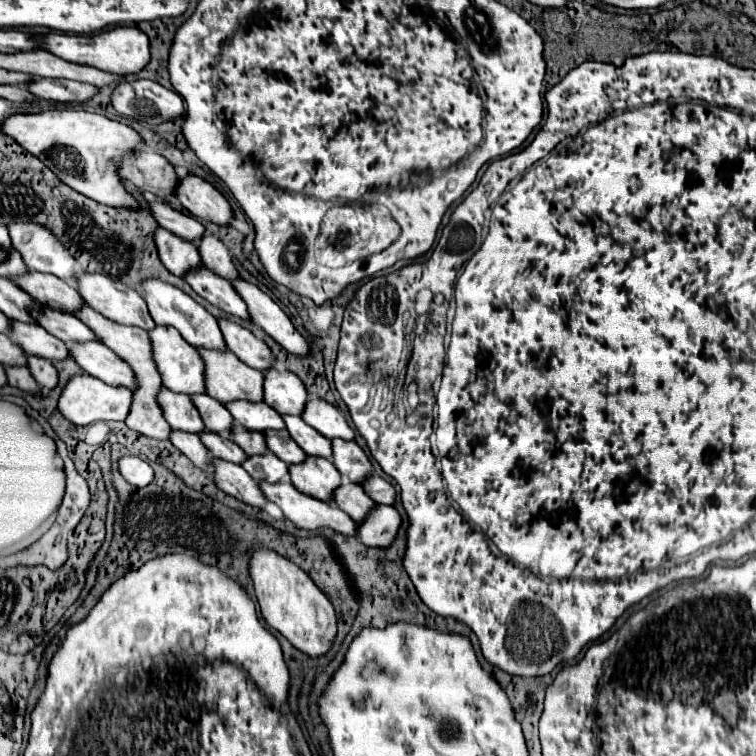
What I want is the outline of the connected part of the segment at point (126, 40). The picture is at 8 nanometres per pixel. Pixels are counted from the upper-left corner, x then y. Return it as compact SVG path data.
M115 27L109 31L101 31L97 35L65 35L65 33L47 33L37 39L45 51L51 51L57 57L63 57L73 63L91 65L109 73L127 75L139 73L151 59L149 53L149 37L137 27Z

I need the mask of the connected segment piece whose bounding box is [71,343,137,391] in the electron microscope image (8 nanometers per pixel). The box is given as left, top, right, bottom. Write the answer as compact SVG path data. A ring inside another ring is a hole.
M75 343L71 345L71 357L79 367L103 383L137 391L137 377L133 375L133 369L109 351L109 347L103 347L103 343Z

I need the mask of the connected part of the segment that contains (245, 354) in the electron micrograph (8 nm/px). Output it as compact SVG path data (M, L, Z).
M219 319L219 329L225 337L225 343L229 351L233 351L243 363L247 363L253 369L267 371L273 365L273 353L267 347L265 341L257 339L249 329L245 329L239 323Z

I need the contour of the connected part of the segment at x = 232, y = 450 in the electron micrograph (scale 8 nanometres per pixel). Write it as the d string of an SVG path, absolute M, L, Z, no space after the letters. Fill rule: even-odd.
M203 433L201 441L209 447L211 455L215 455L217 459L223 459L223 461L229 461L229 463L239 463L239 465L245 463L245 459L249 459L239 445L235 445L231 439L225 439L221 435Z

